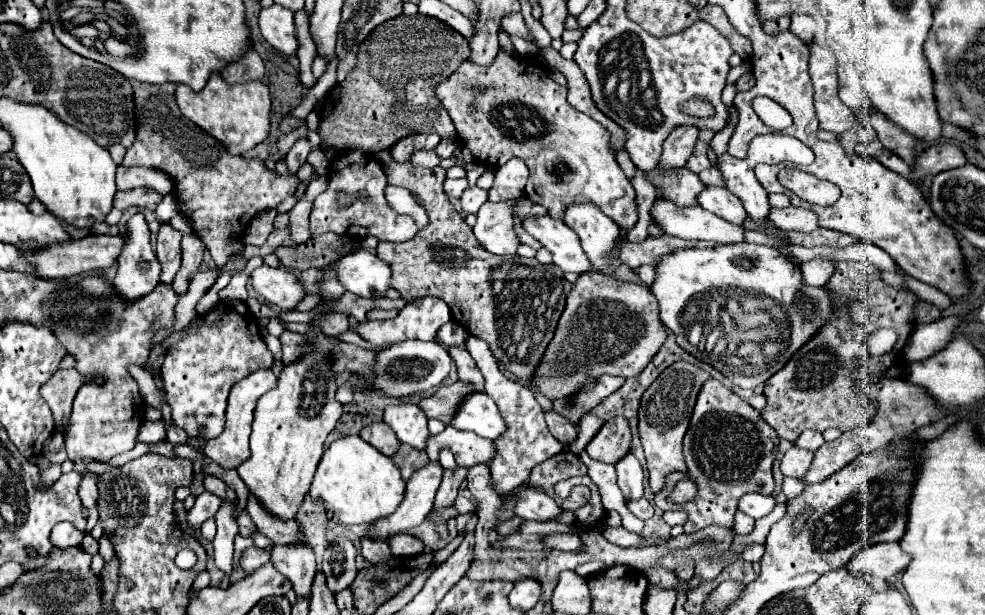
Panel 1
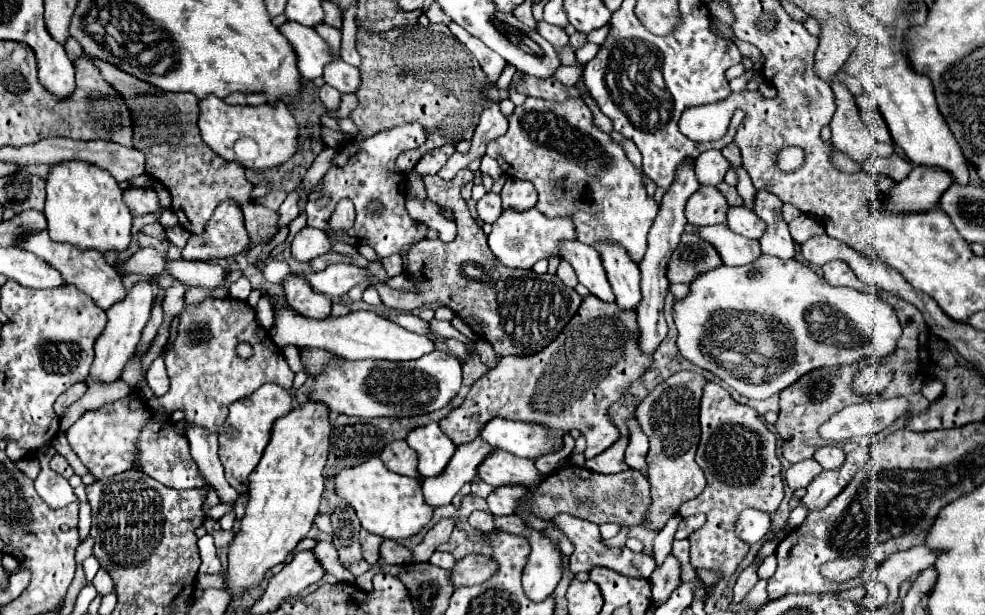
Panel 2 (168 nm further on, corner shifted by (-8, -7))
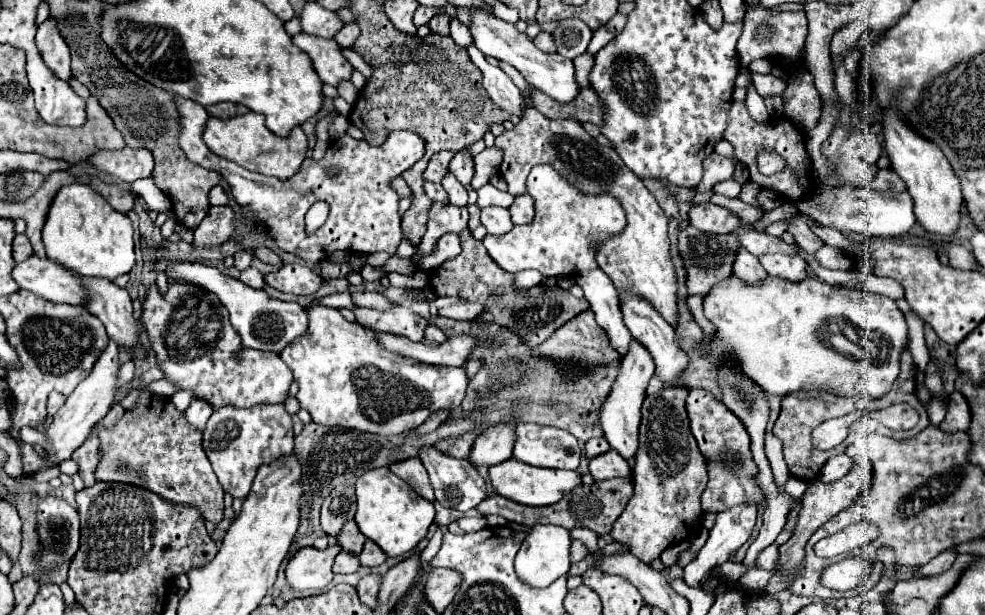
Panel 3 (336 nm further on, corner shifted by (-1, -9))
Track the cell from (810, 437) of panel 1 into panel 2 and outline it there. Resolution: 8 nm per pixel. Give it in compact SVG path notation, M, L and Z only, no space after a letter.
M818 447L814 453L814 459L824 469L832 469L832 467L838 467L840 461L844 461L844 451L840 447Z

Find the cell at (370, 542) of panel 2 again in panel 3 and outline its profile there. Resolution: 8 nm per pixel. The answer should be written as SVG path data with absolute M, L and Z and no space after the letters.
M349 519L349 521L345 521L343 529L339 531L337 541L341 543L341 547L345 551L351 551L351 553L359 555L361 553L361 545L365 543L365 535L357 529L357 523L353 519Z

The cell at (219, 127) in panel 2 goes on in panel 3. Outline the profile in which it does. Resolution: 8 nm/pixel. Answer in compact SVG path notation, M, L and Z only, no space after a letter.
M253 111L229 121L211 117L209 125L205 127L205 143L213 147L213 153L217 153L219 157L235 161L237 165L249 171L267 177L277 177L281 181L287 181L301 169L301 163L307 157L307 147L309 147L307 135L303 133L301 127L293 129L291 137L277 137L275 133L269 133L269 129L265 127L265 117Z

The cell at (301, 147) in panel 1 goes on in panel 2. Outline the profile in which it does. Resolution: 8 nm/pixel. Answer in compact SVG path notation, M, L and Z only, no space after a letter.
M298 183L298 187L292 193L288 193L286 201L280 205L280 209L278 209L278 213L280 213L280 227L288 225L292 219L296 219L296 215L300 211L298 209L298 197L300 197L300 193L302 193L302 183Z

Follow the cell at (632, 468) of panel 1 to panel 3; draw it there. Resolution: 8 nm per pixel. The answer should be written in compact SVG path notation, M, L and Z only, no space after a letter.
M633 341L633 349L629 349L627 357L621 359L619 375L599 411L599 423L605 439L625 459L631 459L639 445L637 433L639 433L639 421L641 421L641 405L643 405L645 391L651 377L653 377L653 359L649 357L649 353L645 353L645 349L641 349L641 345L637 345L637 341Z

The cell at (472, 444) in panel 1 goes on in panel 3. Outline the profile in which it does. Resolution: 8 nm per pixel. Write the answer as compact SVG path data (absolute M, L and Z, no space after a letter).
M509 459L503 461L495 467L489 469L489 477L491 477L491 485L493 489L501 495L507 497L511 501L517 501L521 505L531 505L531 507L545 507L545 505L553 505L557 503L563 495L567 495L569 491L573 491L575 487L581 485L581 475L573 473L573 471L561 471L561 469L541 469L541 467L531 467L525 465L517 459Z

